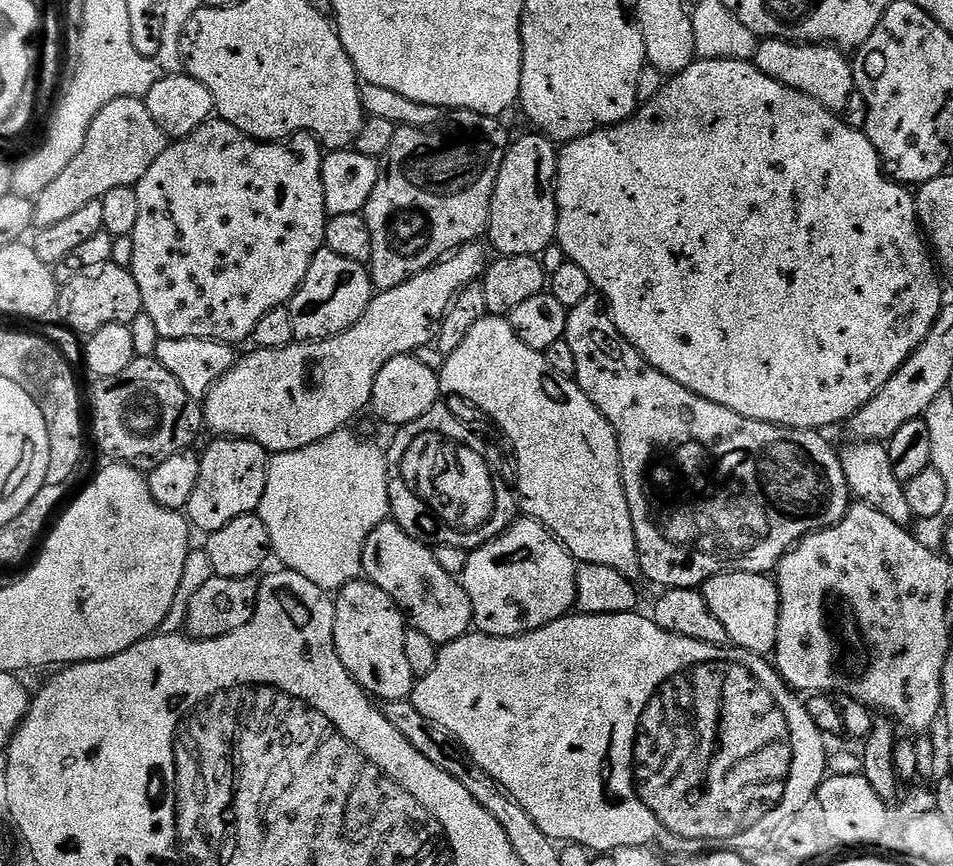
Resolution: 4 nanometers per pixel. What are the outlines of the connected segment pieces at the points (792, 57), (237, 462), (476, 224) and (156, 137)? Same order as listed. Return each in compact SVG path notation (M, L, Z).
M761 39L756 46L756 68L770 78L814 98L826 110L840 114L854 100L856 83L849 57L830 44L795 44L792 40Z
M216 438L211 442L213 444L200 456L198 482L194 485L194 494L190 494L186 509L191 527L203 534L222 530L222 526L230 526L234 518L253 515L259 509L266 490L270 459L269 453L253 440Z
M476 116L473 121L469 128L449 136L443 136L440 130L397 127L386 157L388 165L383 165L381 178L362 213L370 226L373 289L402 286L402 282L426 271L463 244L477 243L487 233L494 186L498 182L502 158L508 153L510 135L495 116Z
M141 97L114 98L114 102L110 102L110 106L102 106L94 122L90 122L90 130L86 130L86 142L82 142L82 150L78 150L78 154L72 156L71 162L65 164L64 169L58 172L53 180L48 181L46 190L42 190L42 194L34 197L35 227L42 229L46 226L55 226L58 222L70 218L70 214L82 210L86 202L94 202L110 194L110 190L135 186L144 177L146 170L150 170L150 166L158 162L158 158L164 153L169 143L168 137L164 135L158 122L154 122L150 110L144 105Z

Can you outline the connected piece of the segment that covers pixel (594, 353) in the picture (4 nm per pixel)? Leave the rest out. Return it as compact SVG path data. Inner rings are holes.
M593 294L578 302L578 306L568 309L568 321L564 331L564 339L568 341L570 350L574 350L576 363L576 384L594 402L594 406L610 422L616 435L618 450L620 451L620 473L624 483L626 502L630 506L630 518L634 522L634 538L640 559L640 570L643 579L652 584L660 584L666 588L700 588L710 578L723 572L763 572L771 573L779 564L781 558L799 544L805 536L812 532L820 532L823 528L834 526L848 513L850 507L850 493L846 474L840 465L837 449L832 449L823 440L821 433L807 428L784 428L780 424L767 424L746 418L742 414L734 414L734 410L726 410L726 406L718 406L718 402L710 402L674 382L674 378L666 378L630 342L624 340L624 335L617 330L612 317L601 297Z

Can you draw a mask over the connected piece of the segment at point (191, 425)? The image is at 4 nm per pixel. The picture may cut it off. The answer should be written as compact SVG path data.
M137 356L130 362L130 366L126 366L126 370L122 370L122 374L114 374L106 376L95 381L96 385L92 388L92 424L90 420L90 432L96 435L96 444L109 457L109 461L117 464L126 464L130 468L137 470L151 470L154 466L162 466L162 462L166 462L166 458L174 458L174 454L179 452L187 452L193 447L192 443L196 440L196 435L202 432L204 428L204 409L194 398L190 398L190 394L186 394L186 390L182 390L178 378L174 378L174 374L170 374L170 370L166 370L166 366L162 366L162 362L158 362L155 356Z

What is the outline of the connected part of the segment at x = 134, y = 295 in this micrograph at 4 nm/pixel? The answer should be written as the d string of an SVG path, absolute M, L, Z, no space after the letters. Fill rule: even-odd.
M113 262L63 285L59 289L54 312L57 317L60 315L60 320L66 327L81 332L81 337L87 338L102 330L102 326L111 324L131 326L134 318L142 315L143 310L138 282L134 282L131 271L125 265L123 268L119 262Z

